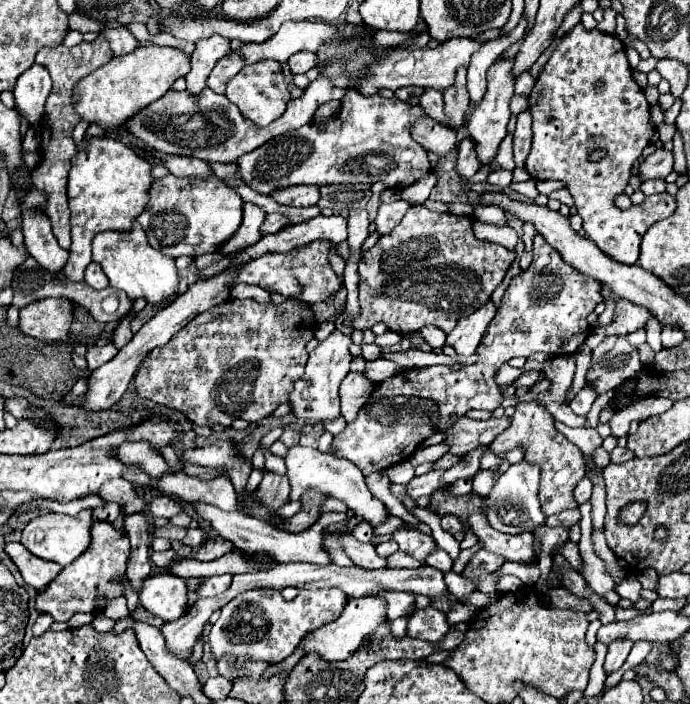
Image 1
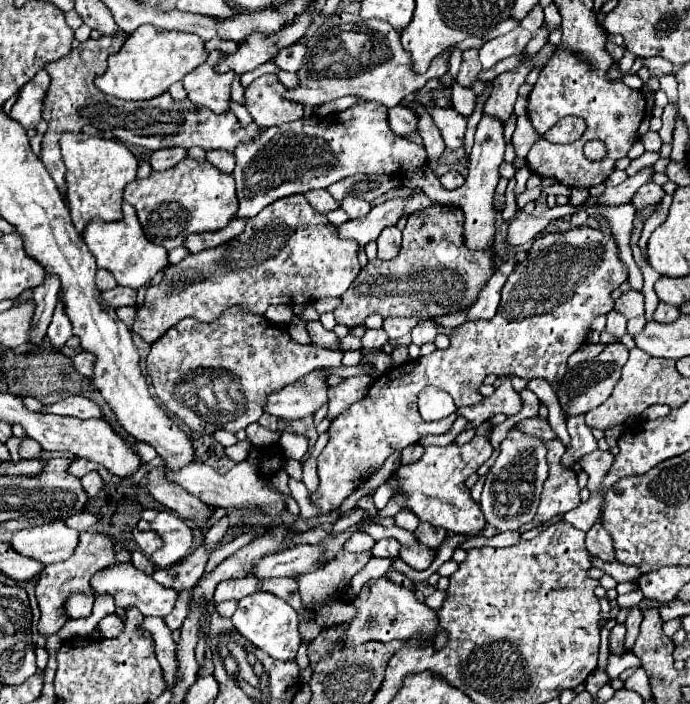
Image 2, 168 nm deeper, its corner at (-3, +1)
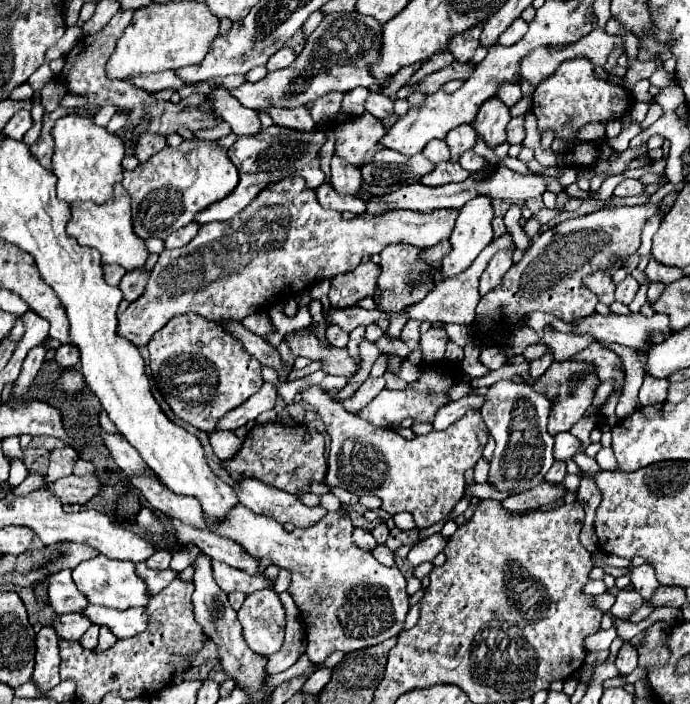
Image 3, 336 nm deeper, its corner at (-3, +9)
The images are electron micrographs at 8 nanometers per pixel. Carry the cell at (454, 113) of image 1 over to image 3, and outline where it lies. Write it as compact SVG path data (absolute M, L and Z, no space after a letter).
M473 25L473 29L467 29L465 33L459 33L457 37L453 37L447 49L453 53L453 57L459 63L467 63L473 57L475 49L479 47L479 35L481 35L481 25Z

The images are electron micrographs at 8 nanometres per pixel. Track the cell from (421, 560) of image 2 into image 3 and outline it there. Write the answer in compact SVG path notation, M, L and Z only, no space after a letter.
M439 533L431 535L429 539L413 545L413 549L407 555L407 559L409 559L409 563L413 567L417 567L417 565L421 565L425 561L433 561L445 549L445 545L447 545L447 539L443 535L439 535Z

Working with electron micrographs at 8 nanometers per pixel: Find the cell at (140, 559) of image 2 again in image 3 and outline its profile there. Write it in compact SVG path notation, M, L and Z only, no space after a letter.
M161 549L153 557L149 557L145 565L149 565L151 569L169 569L169 561L171 561L171 553L167 549Z

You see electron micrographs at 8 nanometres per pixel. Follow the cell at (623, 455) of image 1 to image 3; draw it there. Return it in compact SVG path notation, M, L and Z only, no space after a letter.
M557 433L555 435L555 447L553 447L553 457L555 461L567 461L573 459L573 453L579 449L577 437L571 433Z

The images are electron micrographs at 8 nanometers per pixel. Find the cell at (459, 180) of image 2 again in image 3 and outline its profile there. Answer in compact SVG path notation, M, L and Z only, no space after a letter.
M445 161L445 163L439 163L433 173L421 177L419 181L423 185L437 187L437 185L447 185L447 183L459 183L459 181L465 181L467 177L469 177L469 171L465 171L459 163Z

